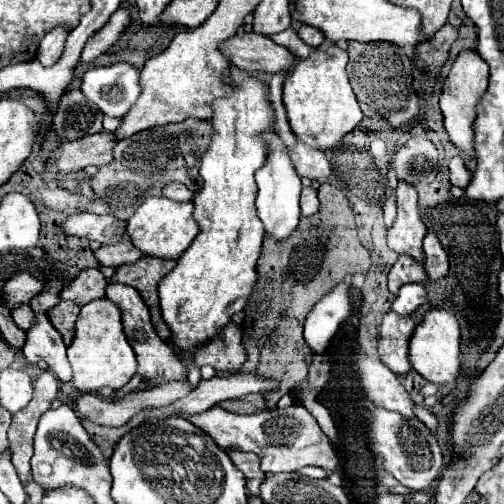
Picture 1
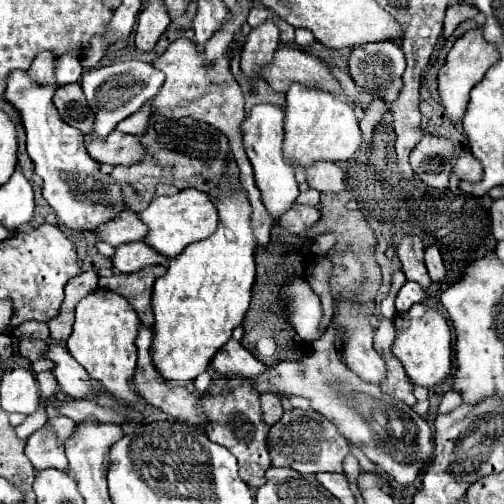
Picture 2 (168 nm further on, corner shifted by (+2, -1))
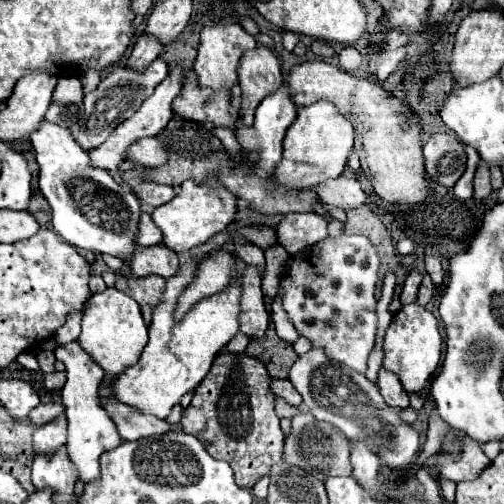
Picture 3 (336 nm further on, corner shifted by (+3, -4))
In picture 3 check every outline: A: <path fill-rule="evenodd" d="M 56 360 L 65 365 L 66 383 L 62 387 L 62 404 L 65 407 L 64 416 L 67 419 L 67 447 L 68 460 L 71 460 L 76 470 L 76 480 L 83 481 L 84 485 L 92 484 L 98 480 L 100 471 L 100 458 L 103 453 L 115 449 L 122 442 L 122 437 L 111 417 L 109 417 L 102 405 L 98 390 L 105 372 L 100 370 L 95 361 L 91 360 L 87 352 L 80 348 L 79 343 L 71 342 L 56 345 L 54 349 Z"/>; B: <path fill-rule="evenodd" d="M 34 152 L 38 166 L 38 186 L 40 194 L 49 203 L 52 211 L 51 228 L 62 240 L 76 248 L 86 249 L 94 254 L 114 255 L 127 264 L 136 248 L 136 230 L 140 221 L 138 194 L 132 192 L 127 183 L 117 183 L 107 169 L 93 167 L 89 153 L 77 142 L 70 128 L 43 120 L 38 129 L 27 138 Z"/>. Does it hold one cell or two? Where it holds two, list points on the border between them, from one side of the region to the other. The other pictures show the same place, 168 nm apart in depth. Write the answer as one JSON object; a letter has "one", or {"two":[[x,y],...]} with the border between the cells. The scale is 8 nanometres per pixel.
{"A":"one","B":"one"}

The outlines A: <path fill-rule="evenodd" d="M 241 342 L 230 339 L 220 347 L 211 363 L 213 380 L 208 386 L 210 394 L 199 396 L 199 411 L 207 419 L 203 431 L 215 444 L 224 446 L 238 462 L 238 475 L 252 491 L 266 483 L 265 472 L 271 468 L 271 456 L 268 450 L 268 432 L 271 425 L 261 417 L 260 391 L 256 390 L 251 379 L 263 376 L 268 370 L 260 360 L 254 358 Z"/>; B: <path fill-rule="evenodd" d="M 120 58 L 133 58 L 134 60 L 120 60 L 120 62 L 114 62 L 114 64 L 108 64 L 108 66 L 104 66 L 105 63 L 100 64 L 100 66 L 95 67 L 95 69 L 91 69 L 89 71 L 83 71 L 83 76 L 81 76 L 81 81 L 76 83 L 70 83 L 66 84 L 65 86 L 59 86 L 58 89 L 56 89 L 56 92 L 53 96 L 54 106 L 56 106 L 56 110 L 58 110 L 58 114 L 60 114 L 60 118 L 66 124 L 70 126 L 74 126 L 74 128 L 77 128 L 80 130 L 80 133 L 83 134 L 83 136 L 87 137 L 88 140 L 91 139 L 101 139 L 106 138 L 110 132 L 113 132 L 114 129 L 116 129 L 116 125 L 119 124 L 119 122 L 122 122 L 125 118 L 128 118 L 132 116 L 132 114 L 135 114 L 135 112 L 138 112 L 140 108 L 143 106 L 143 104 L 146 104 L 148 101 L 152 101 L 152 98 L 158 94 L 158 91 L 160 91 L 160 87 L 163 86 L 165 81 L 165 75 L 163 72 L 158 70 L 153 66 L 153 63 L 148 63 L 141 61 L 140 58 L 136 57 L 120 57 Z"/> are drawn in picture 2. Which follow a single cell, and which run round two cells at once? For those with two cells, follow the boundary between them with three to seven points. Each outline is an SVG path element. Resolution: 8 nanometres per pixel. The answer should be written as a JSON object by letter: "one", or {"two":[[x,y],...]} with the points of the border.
{"A":{"two":[[213,372],[229,376],[240,374],[250,379]]},"B":{"two":[[81,81],[82,93],[93,114],[93,124],[88,137]]}}

